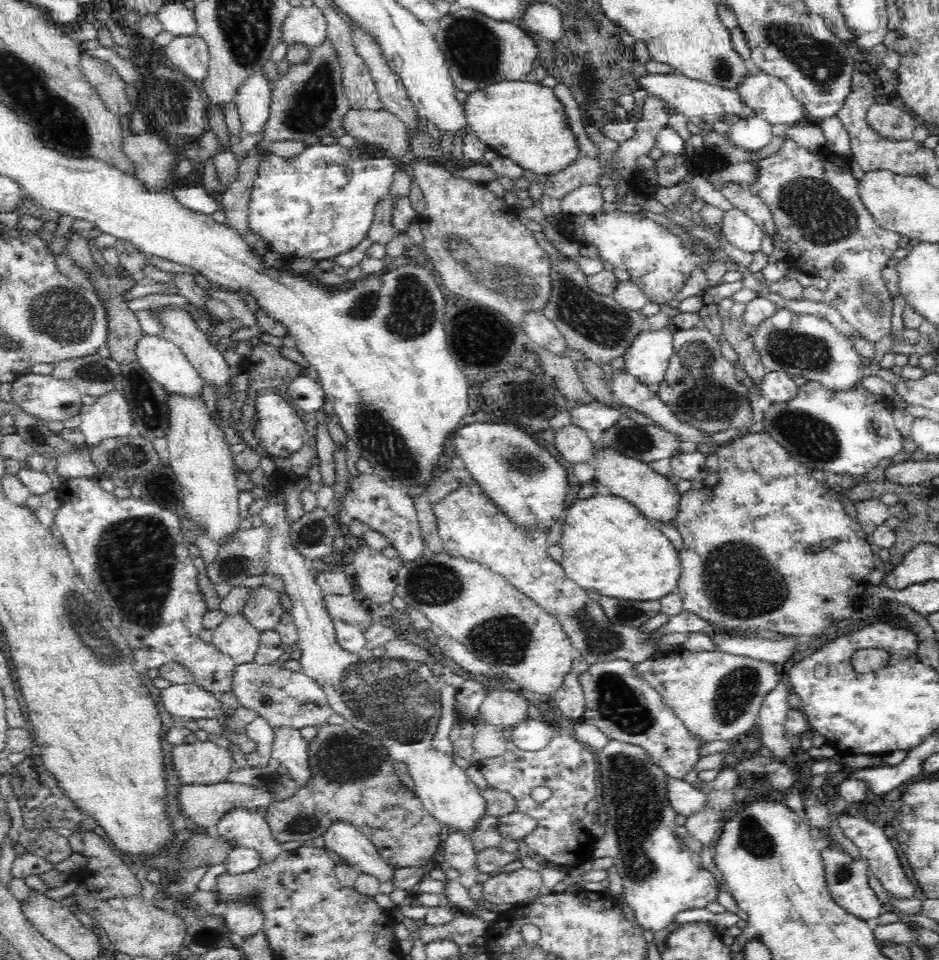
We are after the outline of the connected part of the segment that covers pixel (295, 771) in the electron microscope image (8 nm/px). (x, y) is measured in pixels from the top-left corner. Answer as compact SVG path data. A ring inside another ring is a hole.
M274 727L272 732L271 758L276 758L281 766L286 767L290 777L301 787L310 776L304 735L300 729L290 727Z

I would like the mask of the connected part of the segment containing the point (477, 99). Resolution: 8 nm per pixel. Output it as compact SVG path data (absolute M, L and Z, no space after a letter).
M508 79L478 88L467 94L464 110L480 142L536 175L558 172L582 153L562 103L541 83Z

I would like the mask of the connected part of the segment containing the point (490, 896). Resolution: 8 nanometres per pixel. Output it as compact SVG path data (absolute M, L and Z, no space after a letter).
M520 866L511 872L492 875L484 882L482 895L491 904L515 907L536 896L542 888L542 874L538 869L529 870Z

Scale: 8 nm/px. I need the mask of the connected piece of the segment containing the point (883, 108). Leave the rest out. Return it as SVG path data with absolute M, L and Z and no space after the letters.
M874 101L865 114L868 126L888 141L912 140L919 124L906 109Z

